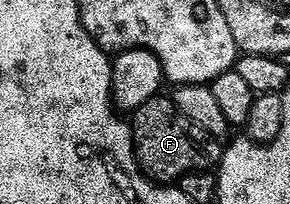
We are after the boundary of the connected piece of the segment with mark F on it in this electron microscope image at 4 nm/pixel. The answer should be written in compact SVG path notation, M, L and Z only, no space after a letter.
M167 96L150 99L150 103L136 110L130 124L140 171L157 185L168 187L173 183L179 183L189 173L203 170L208 160L218 163L224 157L221 142L206 135L202 127L194 127L194 123L190 123L190 119L186 119L186 115L182 115L176 104Z

